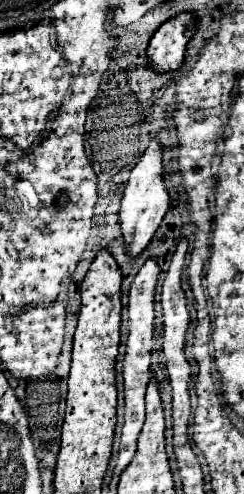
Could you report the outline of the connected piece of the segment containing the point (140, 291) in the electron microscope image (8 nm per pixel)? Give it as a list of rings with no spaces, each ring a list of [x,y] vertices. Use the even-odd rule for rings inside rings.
[[[148,259],[140,273],[136,275],[130,293],[128,293],[128,339],[126,339],[126,355],[124,355],[124,367],[122,367],[122,377],[124,377],[124,427],[122,427],[122,437],[120,437],[120,455],[118,455],[118,465],[114,469],[114,475],[120,477],[124,467],[132,461],[136,453],[136,439],[142,431],[144,425],[144,393],[150,381],[150,351],[152,351],[152,329],[154,329],[154,287],[158,281],[160,267],[154,259]]]

